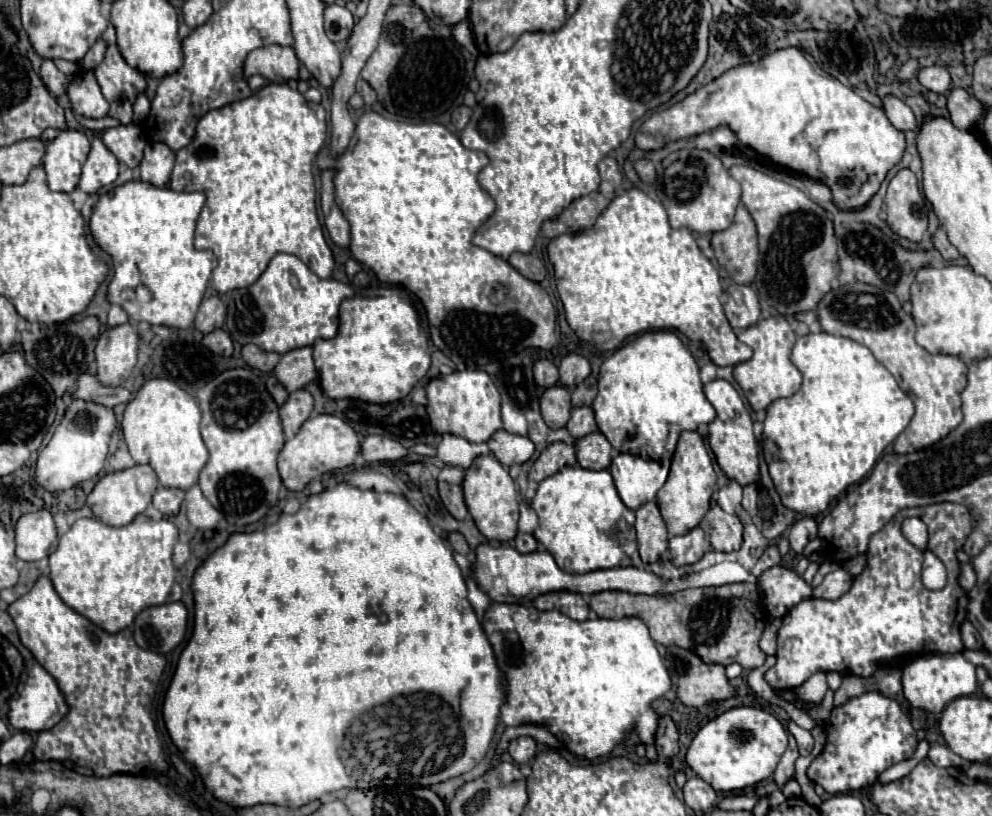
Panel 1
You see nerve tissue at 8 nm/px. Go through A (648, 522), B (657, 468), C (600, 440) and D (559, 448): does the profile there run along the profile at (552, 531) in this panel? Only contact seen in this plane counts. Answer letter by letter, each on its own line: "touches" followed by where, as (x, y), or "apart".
A: touches (634, 525)
B: touches (617, 491)
C: touches (592, 469)
D: touches (558, 471)

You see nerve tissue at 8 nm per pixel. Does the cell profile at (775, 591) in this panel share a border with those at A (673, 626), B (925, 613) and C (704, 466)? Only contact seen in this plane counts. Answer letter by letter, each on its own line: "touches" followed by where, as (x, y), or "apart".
A: touches (760, 601)
B: touches (796, 605)
C: apart

